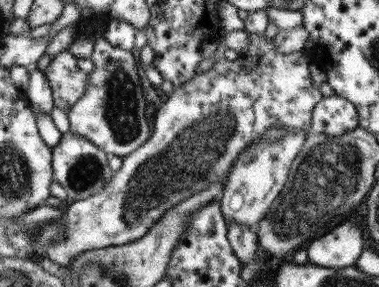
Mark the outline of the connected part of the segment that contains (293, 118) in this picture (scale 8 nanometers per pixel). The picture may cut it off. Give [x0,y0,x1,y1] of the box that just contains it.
[45,33,324,267]

